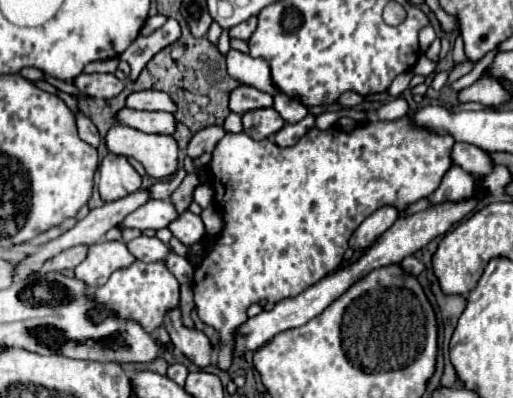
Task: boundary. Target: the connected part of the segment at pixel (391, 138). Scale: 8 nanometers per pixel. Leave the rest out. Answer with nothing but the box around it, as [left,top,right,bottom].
[194,121,454,371]

